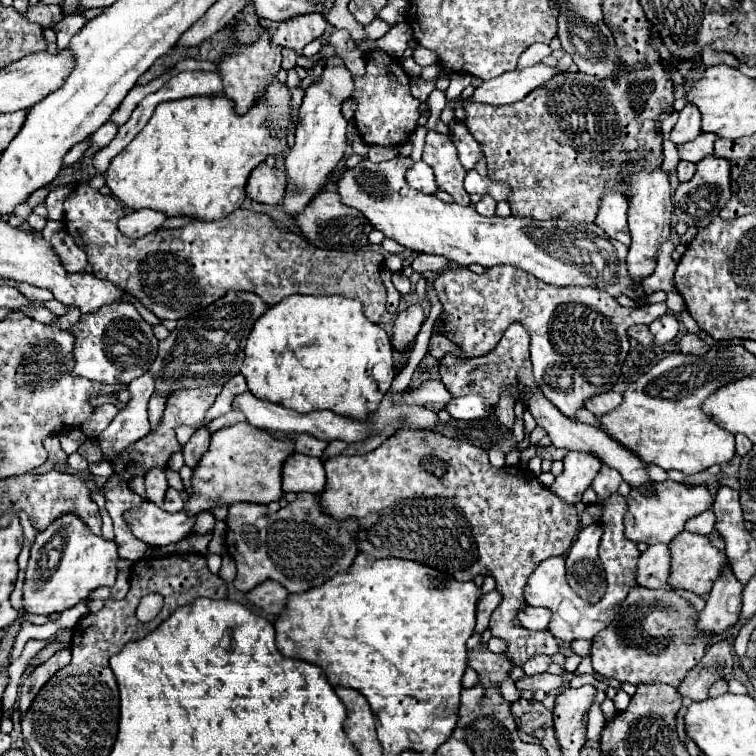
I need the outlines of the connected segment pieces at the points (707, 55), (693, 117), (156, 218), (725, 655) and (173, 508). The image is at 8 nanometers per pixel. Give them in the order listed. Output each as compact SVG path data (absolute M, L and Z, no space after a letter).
M704 47L702 51L702 63L712 67L712 65L720 65L720 63L726 63L730 67L736 67L736 57L730 55L730 53L720 53L720 51L712 51L710 47Z
M686 103L684 109L678 113L678 121L674 125L674 129L670 131L670 139L678 145L678 143L688 143L694 141L700 135L700 111L696 105Z
M140 209L140 211L130 211L126 217L122 217L118 227L128 237L136 239L140 235L148 235L148 233L160 229L166 219L168 219L168 215L162 215L162 211Z
M720 639L706 649L702 663L688 673L678 691L684 697L700 701L708 697L708 689L714 681L728 677L732 677L732 643L728 639Z
M168 489L168 491L166 491L166 499L164 499L164 503L162 503L162 509L164 509L164 511L176 513L176 511L182 511L184 505L186 505L186 503L184 503L182 493L178 493L176 489Z

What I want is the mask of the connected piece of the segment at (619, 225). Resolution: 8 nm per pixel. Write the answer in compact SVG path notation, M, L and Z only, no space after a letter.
M606 189L600 197L600 209L596 215L596 225L606 231L608 237L622 241L624 245L630 245L630 231L626 225L626 209L628 201L620 191Z

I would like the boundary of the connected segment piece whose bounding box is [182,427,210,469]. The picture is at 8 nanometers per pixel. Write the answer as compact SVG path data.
M198 429L192 437L190 437L190 441L184 445L184 449L182 449L182 455L184 455L184 461L186 461L186 465L188 467L196 467L198 465L198 461L202 459L202 455L204 455L204 451L208 451L208 447L210 447L210 433L208 433L208 429Z

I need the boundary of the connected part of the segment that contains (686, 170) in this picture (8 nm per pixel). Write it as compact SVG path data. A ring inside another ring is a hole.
M680 161L680 163L678 163L678 169L676 169L678 179L680 179L682 183L684 183L684 181L690 181L692 175L694 175L694 171L696 171L696 165L690 163L690 161Z

